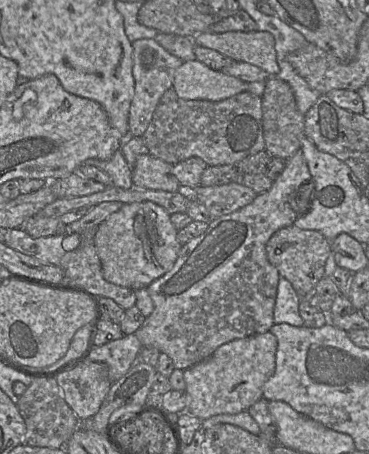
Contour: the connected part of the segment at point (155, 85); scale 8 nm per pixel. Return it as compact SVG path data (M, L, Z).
M154 38L139 39L132 43L134 95L129 109L129 134L142 137L163 94L173 86L174 75L183 61L167 52Z

